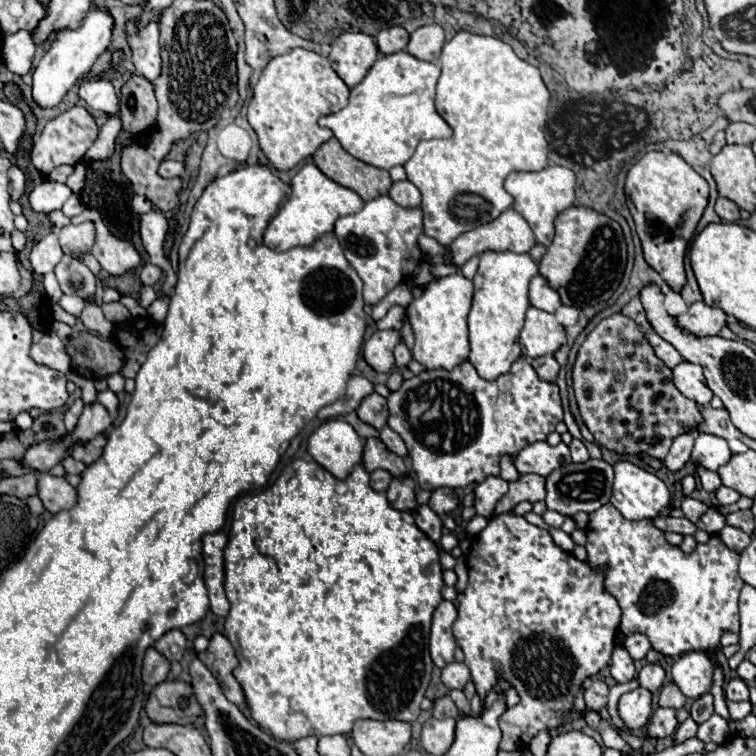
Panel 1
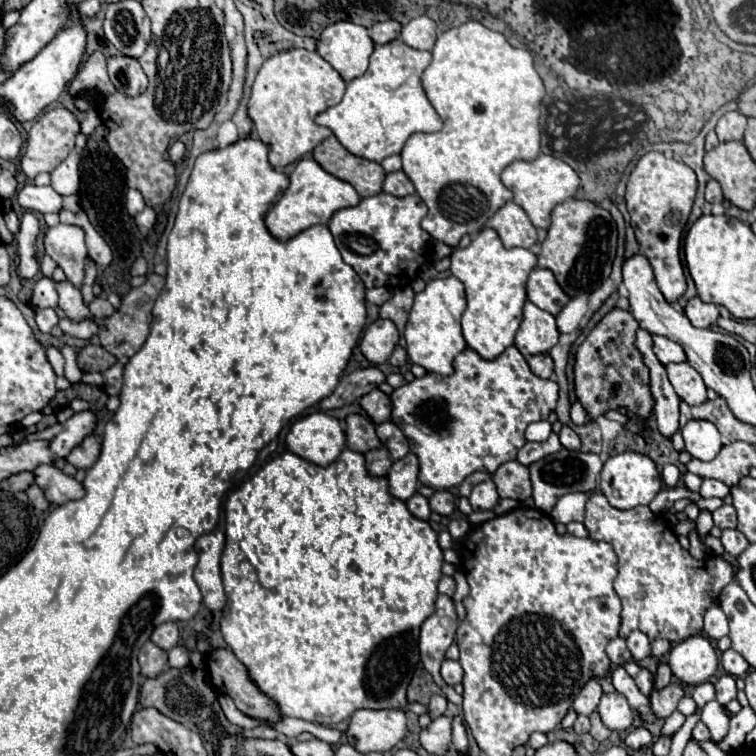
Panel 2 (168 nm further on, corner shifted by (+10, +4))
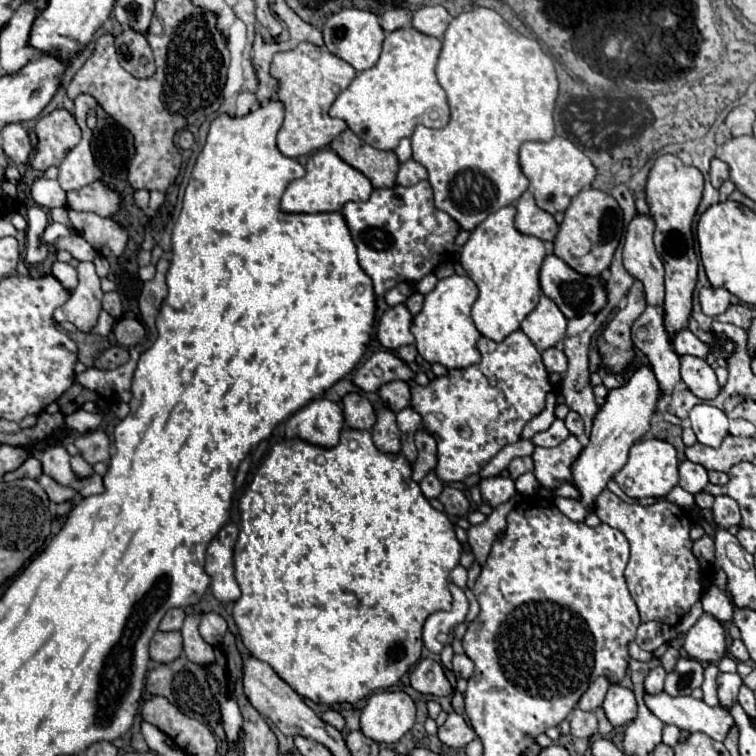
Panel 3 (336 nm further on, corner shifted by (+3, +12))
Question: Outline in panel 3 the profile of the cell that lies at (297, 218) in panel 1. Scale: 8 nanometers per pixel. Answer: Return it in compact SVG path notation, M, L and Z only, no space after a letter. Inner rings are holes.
M329 148L317 150L309 156L305 164L305 176L299 180L293 180L283 198L281 198L281 210L287 214L313 214L313 212L341 212L343 204L351 200L367 200L373 192L371 182L355 168L345 164L335 152Z

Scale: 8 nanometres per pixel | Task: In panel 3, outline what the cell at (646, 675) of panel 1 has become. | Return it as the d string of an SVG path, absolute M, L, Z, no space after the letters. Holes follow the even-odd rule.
M657 666L657 668L653 668L649 674L647 674L647 678L645 678L645 690L647 692L661 692L663 690L663 682L665 682L665 670L661 668L661 666Z

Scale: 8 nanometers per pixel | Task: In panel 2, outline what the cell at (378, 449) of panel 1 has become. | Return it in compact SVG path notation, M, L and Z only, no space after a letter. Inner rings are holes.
M350 414L346 418L346 446L362 454L380 448L382 442L376 436L374 422L362 414Z

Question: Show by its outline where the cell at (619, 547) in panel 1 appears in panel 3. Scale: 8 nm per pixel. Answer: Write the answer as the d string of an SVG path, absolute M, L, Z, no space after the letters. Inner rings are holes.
M603 490L595 500L595 514L601 522L621 530L629 540L631 558L625 568L625 580L639 608L641 620L667 622L669 626L675 626L699 600L705 590L703 580L709 578L709 572L701 568L699 560L691 552L693 542L689 538L689 512L665 500L651 506L625 502L611 490Z

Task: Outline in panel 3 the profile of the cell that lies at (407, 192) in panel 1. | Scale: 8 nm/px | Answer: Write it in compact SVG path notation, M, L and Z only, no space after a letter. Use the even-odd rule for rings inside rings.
M407 160L401 164L401 168L397 172L397 184L399 186L413 186L421 180L427 180L427 170L419 162Z

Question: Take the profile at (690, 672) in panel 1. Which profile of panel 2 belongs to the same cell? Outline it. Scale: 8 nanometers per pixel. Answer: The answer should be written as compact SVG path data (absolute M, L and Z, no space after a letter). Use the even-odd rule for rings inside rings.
M696 634L678 642L670 650L668 664L680 682L700 684L710 680L718 670L718 656L710 640L702 634Z

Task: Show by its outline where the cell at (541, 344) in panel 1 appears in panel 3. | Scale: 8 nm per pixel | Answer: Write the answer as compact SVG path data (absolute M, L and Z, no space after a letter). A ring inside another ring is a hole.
M541 296L535 310L521 322L521 330L529 336L529 340L539 352L563 340L565 326L567 326L567 318L561 314L557 304L547 296Z

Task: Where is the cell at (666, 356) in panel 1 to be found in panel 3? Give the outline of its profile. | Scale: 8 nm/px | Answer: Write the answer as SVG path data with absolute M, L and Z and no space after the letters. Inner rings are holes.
M683 328L679 332L673 334L671 338L671 344L673 344L673 350L683 356L683 354L691 354L691 356L697 356L697 358L705 358L707 356L707 344L703 344L691 330Z

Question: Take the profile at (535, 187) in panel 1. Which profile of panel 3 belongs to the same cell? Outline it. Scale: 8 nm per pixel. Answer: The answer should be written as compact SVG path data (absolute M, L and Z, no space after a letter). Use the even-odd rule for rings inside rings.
M555 136L549 142L523 144L519 150L519 164L529 180L529 192L535 196L537 206L549 214L565 212L571 198L583 188L587 188L597 174L591 160L587 160L587 156L583 156L583 152L575 148L575 144L561 136Z

